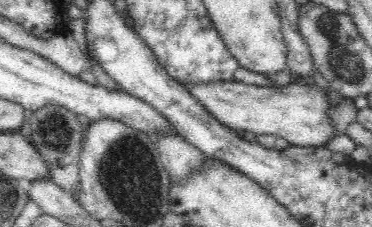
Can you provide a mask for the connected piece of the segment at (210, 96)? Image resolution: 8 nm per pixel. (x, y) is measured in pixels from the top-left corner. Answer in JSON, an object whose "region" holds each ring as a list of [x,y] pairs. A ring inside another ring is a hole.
{"region":[[[229,81],[229,82],[212,82],[212,83],[201,83],[195,86],[195,84],[189,84],[187,87],[188,91],[194,96],[197,97],[197,101],[201,102],[201,104],[205,107],[206,111],[209,111],[220,123],[223,123],[226,127],[230,129],[235,129],[236,131],[243,130],[245,132],[253,132],[257,134],[257,137],[264,136],[279,136],[283,139],[287,140],[290,144],[301,146],[301,147],[321,147],[325,145],[325,143],[329,143],[329,139],[333,139],[333,137],[337,136],[336,128],[332,123],[332,119],[330,119],[329,111],[332,109],[333,102],[335,98],[332,94],[327,95],[321,87],[317,87],[317,85],[305,85],[305,83],[290,83],[287,87],[258,87],[257,85],[247,85],[245,83],[239,81]]]}

